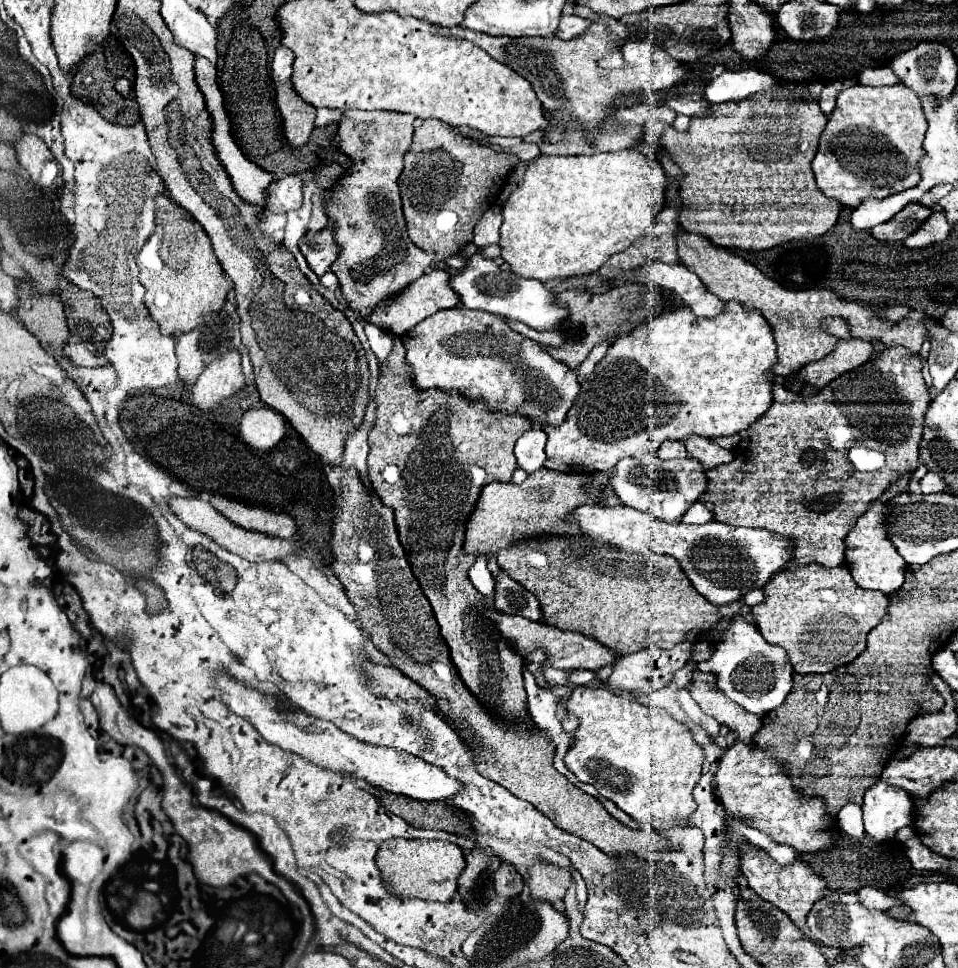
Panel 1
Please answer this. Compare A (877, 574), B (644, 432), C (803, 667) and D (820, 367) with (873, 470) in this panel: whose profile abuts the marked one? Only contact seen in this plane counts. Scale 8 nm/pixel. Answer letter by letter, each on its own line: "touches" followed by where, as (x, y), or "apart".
A: touches (864, 512)
B: touches (763, 413)
C: touches (815, 562)
D: touches (843, 373)

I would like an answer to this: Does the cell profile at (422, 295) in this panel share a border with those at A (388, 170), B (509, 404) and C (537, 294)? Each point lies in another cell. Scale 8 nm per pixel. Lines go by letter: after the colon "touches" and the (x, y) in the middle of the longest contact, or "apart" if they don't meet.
A: touches (395, 295)
B: touches (428, 316)
C: touches (454, 289)

